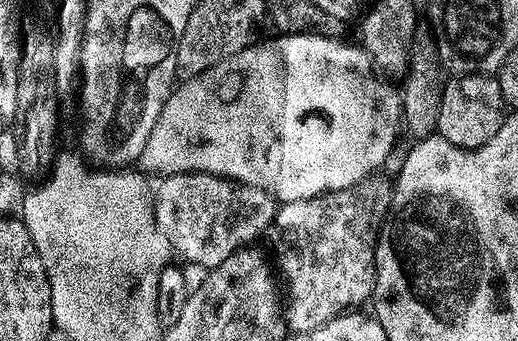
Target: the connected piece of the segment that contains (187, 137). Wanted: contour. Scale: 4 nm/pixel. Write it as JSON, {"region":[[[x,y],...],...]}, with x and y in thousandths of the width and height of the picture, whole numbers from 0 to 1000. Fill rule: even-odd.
{"region":[[[573,94],[566,106],[529,106],[525,111],[514,111],[500,129],[486,129],[477,135],[477,147],[469,147],[461,158],[454,158],[446,173],[423,182],[411,199],[403,199],[398,211],[390,211],[386,223],[376,223],[355,238],[357,249],[336,255],[328,270],[322,299],[315,311],[315,323],[307,334],[307,346],[299,358],[299,370],[292,381],[292,393],[284,405],[284,416],[276,428],[272,443],[272,466],[268,472],[270,490],[276,487],[288,504],[305,504],[305,519],[317,522],[322,516],[334,516],[340,504],[403,504],[409,516],[431,516],[438,528],[456,528],[459,540],[471,540],[485,551],[504,551],[512,563],[517,563],[521,575],[533,581],[537,589],[564,589],[581,584],[600,584],[602,575],[614,575],[625,563],[658,560],[664,551],[680,551],[683,540],[695,540],[699,528],[718,519],[720,501],[741,475],[751,457],[751,443],[759,434],[759,419],[766,411],[766,364],[776,361],[774,349],[774,284],[768,261],[749,258],[745,238],[737,232],[726,199],[720,196],[720,176],[710,158],[705,155],[705,144],[697,138],[695,126],[681,123],[681,129],[664,129],[664,114],[649,106],[612,106],[606,94]]]}

